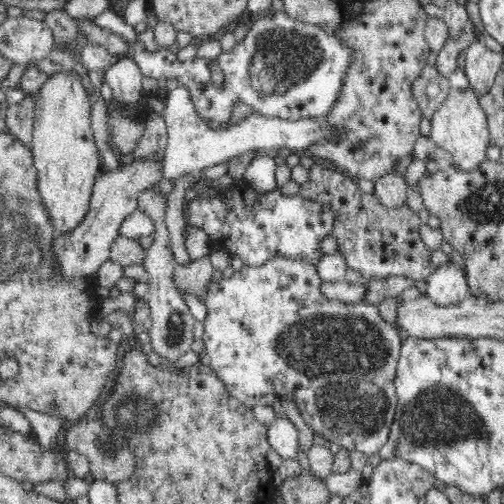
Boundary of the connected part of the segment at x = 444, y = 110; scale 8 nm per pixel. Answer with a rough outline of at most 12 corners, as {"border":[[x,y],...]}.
{"border":[[472,88],[451,89],[432,142],[471,171],[487,160],[489,126]]}

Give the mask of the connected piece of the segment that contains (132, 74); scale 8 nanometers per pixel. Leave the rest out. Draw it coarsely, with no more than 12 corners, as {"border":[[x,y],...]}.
{"border":[[120,57],[104,70],[118,105],[142,107],[140,67]]}

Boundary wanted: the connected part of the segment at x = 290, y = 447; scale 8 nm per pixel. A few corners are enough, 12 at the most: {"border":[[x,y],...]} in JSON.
{"border":[[287,417],[267,426],[267,441],[284,460],[299,454],[298,431]]}

